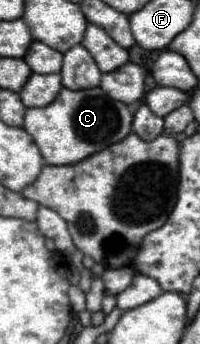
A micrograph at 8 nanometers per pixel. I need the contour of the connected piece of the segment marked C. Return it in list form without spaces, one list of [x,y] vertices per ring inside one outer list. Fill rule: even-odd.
[[[100,87],[82,89],[82,91],[62,89],[60,95],[56,97],[56,101],[52,101],[50,105],[26,109],[24,129],[32,135],[32,139],[36,141],[36,145],[38,145],[38,149],[48,165],[74,165],[74,163],[80,163],[98,151],[122,141],[132,131],[132,113],[130,113],[126,103],[110,99],[104,93],[104,89],[100,89]]]

